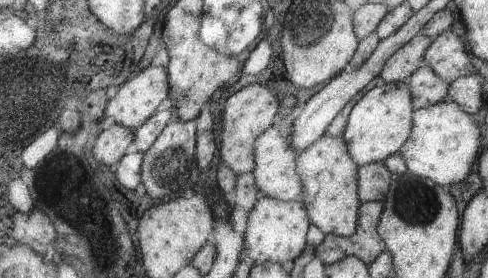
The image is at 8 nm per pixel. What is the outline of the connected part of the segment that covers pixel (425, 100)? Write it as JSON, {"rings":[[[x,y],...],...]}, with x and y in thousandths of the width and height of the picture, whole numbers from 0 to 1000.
{"rings":[[[863,230],[855,259],[834,281],[834,309],[842,324],[846,403],[871,396],[887,374],[916,360],[916,309],[875,230]]]}

